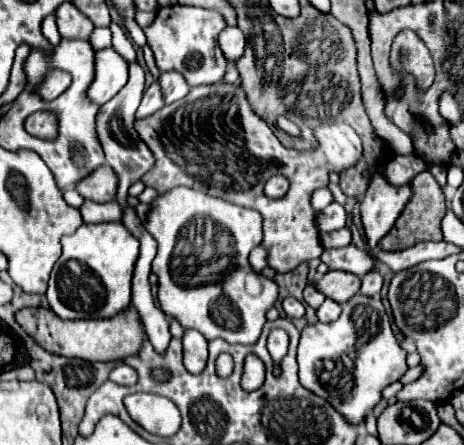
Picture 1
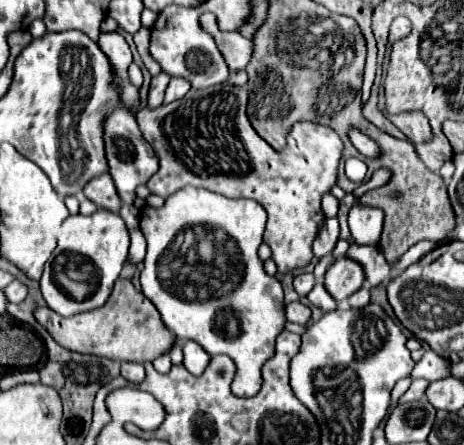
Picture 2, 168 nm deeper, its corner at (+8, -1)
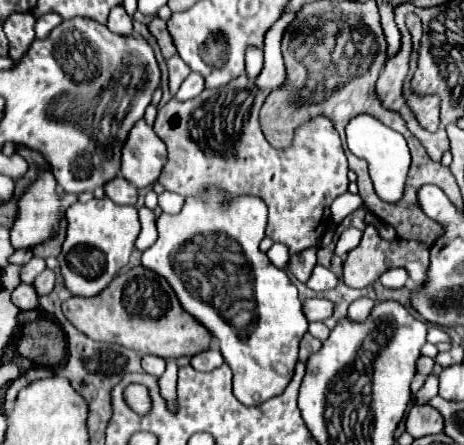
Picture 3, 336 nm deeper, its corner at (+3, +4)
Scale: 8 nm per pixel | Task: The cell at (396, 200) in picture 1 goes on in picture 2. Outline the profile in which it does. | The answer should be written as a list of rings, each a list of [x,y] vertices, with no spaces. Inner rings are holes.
[[[354,203],[348,215],[348,225],[352,225],[350,233],[354,243],[358,245],[378,245],[382,233],[384,211],[376,207],[360,207]]]

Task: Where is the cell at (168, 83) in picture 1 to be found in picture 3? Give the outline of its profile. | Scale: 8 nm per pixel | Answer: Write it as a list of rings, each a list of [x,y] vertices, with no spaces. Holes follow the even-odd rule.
[[[191,72],[191,74],[183,80],[183,84],[181,84],[181,88],[177,90],[175,98],[177,98],[177,100],[191,100],[193,96],[201,94],[203,88],[205,88],[205,86],[203,86],[203,76],[197,74],[197,72]]]

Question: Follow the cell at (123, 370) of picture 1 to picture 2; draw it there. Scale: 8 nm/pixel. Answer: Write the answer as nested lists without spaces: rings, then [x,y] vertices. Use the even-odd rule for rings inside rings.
[[[122,363],[122,377],[126,377],[130,383],[144,381],[144,365],[142,363]]]

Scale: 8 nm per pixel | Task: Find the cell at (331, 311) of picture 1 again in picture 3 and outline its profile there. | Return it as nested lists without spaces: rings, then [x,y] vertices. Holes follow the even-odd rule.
[[[315,266],[313,274],[311,274],[309,282],[307,282],[307,286],[309,286],[311,290],[315,290],[315,292],[331,290],[331,288],[335,288],[337,284],[339,284],[339,278],[337,278],[329,268],[325,268],[325,266]]]

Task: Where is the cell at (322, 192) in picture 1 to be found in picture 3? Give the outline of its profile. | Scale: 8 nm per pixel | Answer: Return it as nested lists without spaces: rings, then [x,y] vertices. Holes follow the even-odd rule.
[[[345,192],[341,196],[337,196],[331,204],[331,218],[339,224],[347,214],[351,214],[353,210],[357,210],[359,206],[363,204],[361,196],[359,194],[351,194],[351,192]]]

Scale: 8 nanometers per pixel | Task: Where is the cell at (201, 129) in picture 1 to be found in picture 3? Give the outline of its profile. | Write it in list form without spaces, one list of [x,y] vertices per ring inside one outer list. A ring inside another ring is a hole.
[[[245,74],[233,78],[227,86],[209,90],[205,88],[197,98],[179,102],[171,98],[165,106],[157,108],[153,124],[155,134],[165,142],[169,160],[159,176],[165,190],[181,196],[197,196],[205,186],[217,186],[231,194],[259,196],[268,207],[267,236],[273,242],[281,242],[289,248],[289,254],[315,248],[319,238],[331,226],[331,202],[335,196],[347,192],[349,168],[341,148],[341,140],[327,116],[315,116],[295,130],[293,144],[287,150],[273,148],[259,128],[259,108],[265,94]]]

